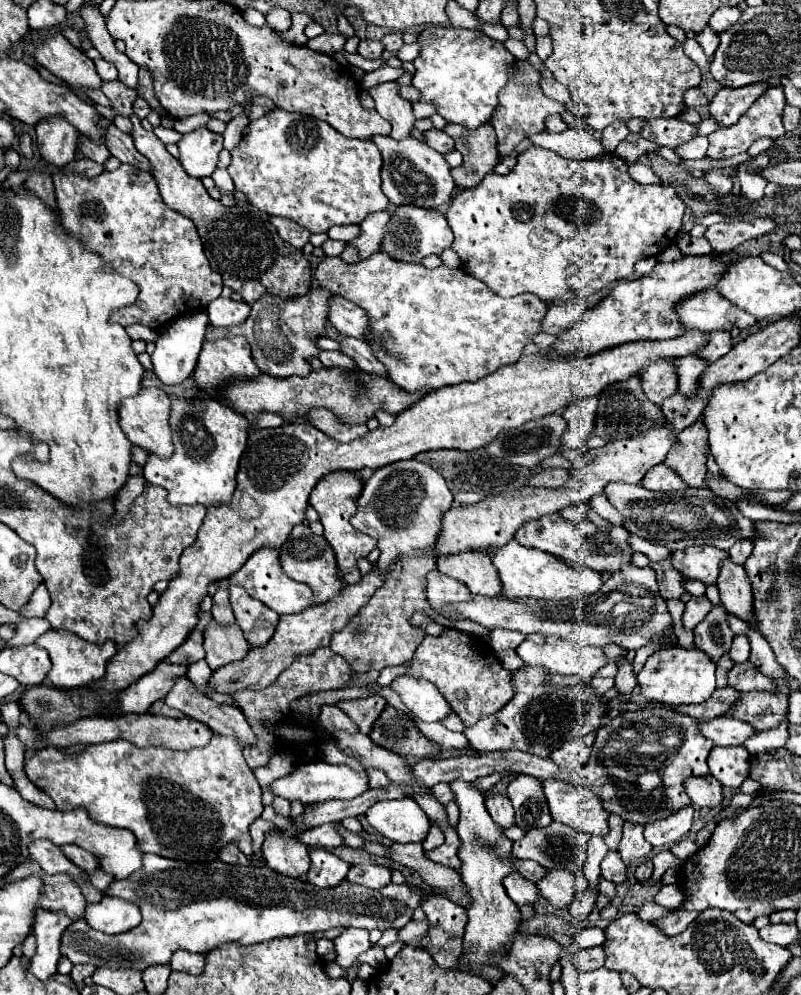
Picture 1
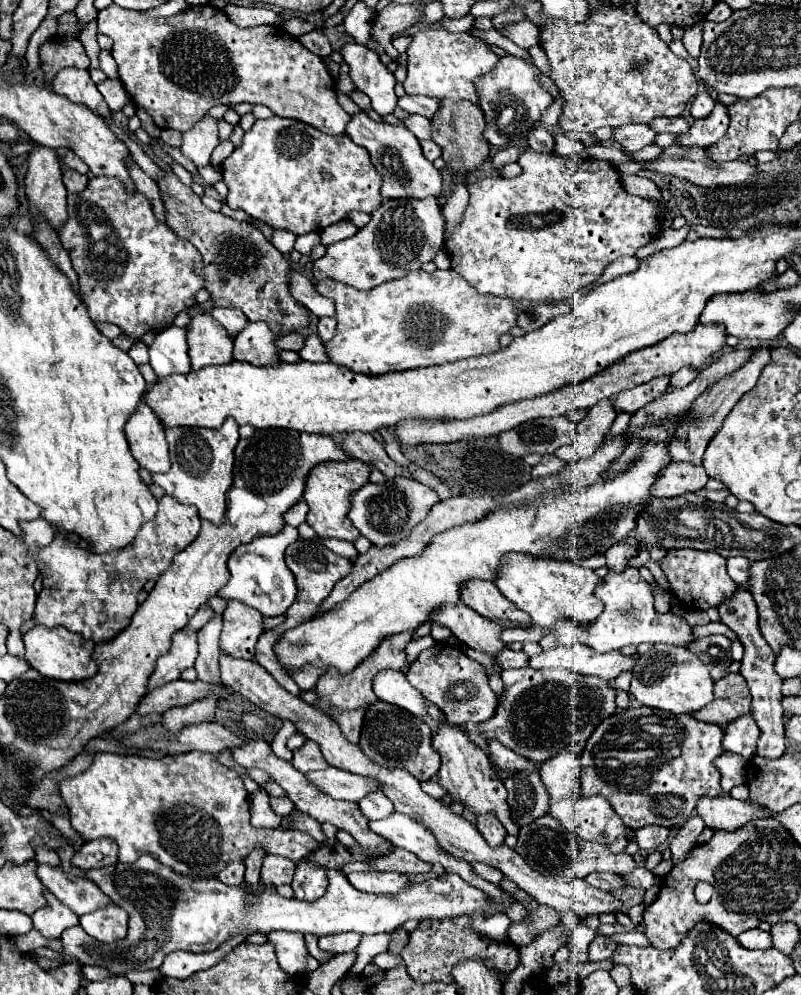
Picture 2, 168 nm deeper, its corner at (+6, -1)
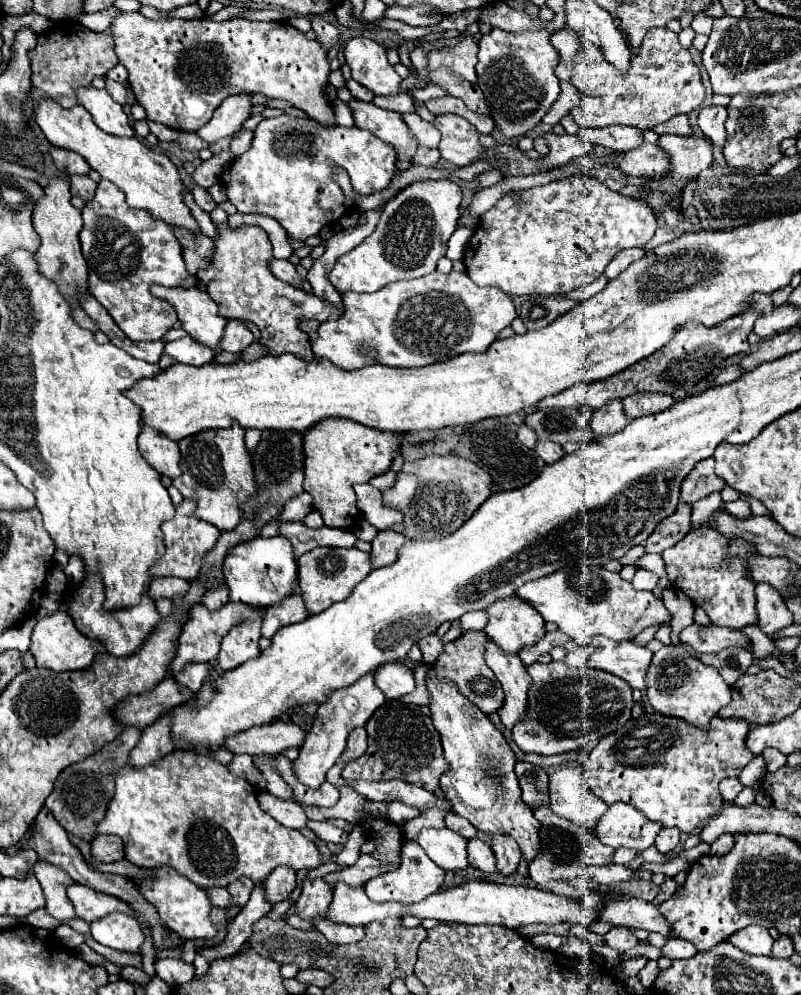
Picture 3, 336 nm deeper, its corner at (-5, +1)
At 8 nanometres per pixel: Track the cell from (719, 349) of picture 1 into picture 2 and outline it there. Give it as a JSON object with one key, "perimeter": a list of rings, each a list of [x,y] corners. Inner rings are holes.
{"perimeter":[[[683,367],[683,369],[679,369],[675,375],[671,375],[671,387],[685,387],[691,379],[695,379],[697,377],[697,373],[699,371],[691,371],[689,367]]]}

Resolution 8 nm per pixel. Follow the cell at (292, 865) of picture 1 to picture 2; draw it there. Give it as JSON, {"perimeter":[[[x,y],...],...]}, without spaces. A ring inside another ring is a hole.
{"perimeter":[[[267,855],[261,867],[261,883],[265,887],[279,887],[289,885],[295,873],[295,863],[291,859],[283,859],[277,855]]]}

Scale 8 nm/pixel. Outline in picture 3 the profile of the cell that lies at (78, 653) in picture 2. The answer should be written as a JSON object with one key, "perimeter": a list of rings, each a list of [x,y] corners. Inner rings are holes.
{"perimeter":[[[56,611],[50,617],[44,617],[42,621],[38,621],[38,625],[34,627],[34,633],[32,633],[32,643],[30,643],[30,651],[36,657],[36,665],[48,667],[52,671],[82,671],[82,669],[88,669],[100,647],[102,647],[100,641],[84,637],[74,627],[74,621],[66,611]]]}

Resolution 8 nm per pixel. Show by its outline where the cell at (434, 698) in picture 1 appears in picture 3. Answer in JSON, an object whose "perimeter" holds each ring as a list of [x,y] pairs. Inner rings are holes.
{"perimeter":[[[386,663],[378,667],[374,673],[374,681],[388,699],[400,699],[416,689],[412,671],[400,663]]]}

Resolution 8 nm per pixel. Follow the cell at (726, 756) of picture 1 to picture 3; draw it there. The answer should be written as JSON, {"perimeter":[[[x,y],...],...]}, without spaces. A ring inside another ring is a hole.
{"perimeter":[[[730,777],[730,779],[720,781],[720,793],[726,801],[732,801],[740,791],[742,791],[742,783],[738,777]]]}

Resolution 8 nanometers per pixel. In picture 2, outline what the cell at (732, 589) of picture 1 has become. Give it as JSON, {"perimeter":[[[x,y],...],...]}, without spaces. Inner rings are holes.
{"perimeter":[[[737,591],[735,599],[731,599],[731,603],[723,603],[723,607],[719,607],[719,615],[721,615],[721,623],[725,623],[729,629],[733,629],[739,635],[741,645],[745,647],[745,655],[741,661],[741,675],[747,679],[747,685],[751,689],[751,697],[753,697],[751,715],[761,729],[761,737],[757,743],[757,755],[767,757],[767,759],[777,759],[785,753],[785,731],[783,731],[783,719],[781,719],[783,717],[781,677],[773,669],[775,653],[767,645],[767,641],[763,639],[763,635],[759,631],[757,607],[755,607],[753,595],[743,595],[743,591]]]}

